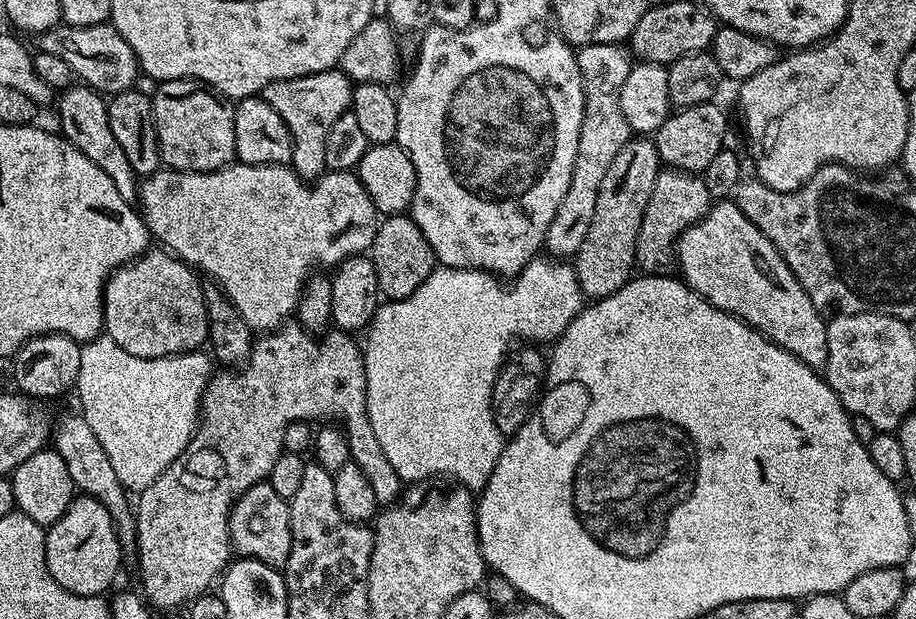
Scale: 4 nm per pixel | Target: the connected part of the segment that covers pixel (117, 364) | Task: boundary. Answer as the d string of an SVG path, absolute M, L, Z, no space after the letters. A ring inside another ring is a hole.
M101 334L93 340L87 341L80 349L79 356L79 374L76 379L74 388L78 390L78 398L80 400L80 412L84 415L86 422L90 425L90 430L97 435L98 442L102 445L102 450L106 450L106 455L110 458L110 463L114 466L114 471L118 474L118 481L129 493L139 494L146 490L146 486L150 486L150 482L158 479L163 472L172 465L179 456L184 453L186 446L192 440L193 434L200 422L200 403L204 400L204 392L208 389L209 382L212 381L214 375L214 360L207 351L197 350L195 352L183 352L177 356L163 356L162 358L138 358L134 354L126 354L126 350L122 350L122 346L118 346L118 342L111 340L107 334Z

